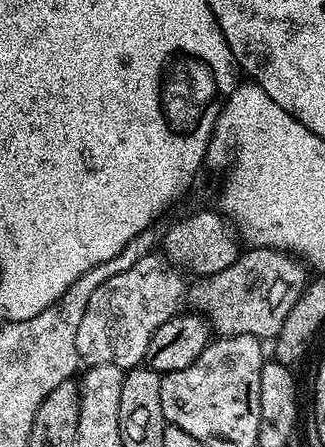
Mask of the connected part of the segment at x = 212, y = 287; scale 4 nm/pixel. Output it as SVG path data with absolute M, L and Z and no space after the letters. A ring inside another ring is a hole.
M248 247L225 270L196 279L196 284L189 288L189 304L220 337L274 338L281 326L285 326L289 310L297 306L297 298L301 298L307 288L309 275L306 271L304 261L290 252Z

